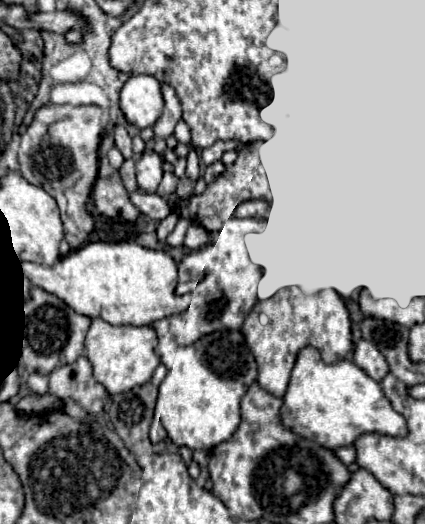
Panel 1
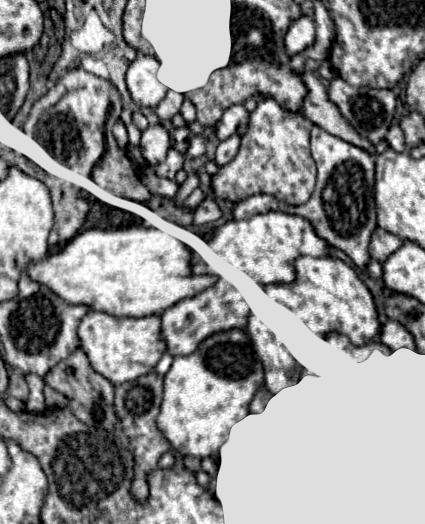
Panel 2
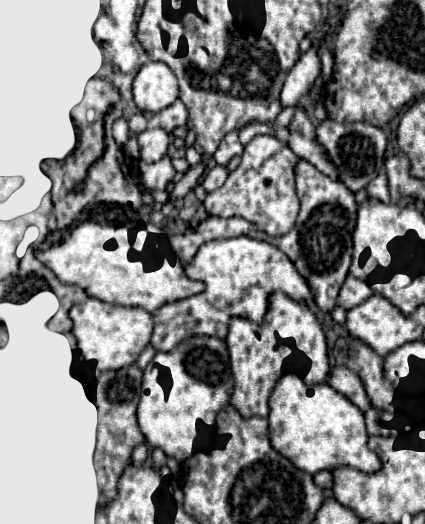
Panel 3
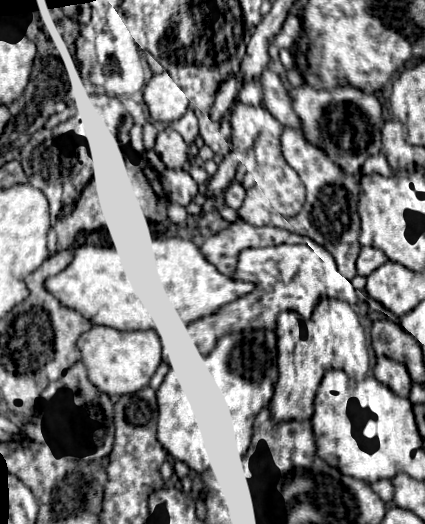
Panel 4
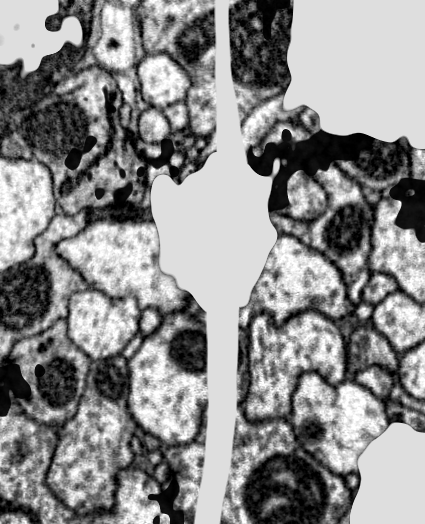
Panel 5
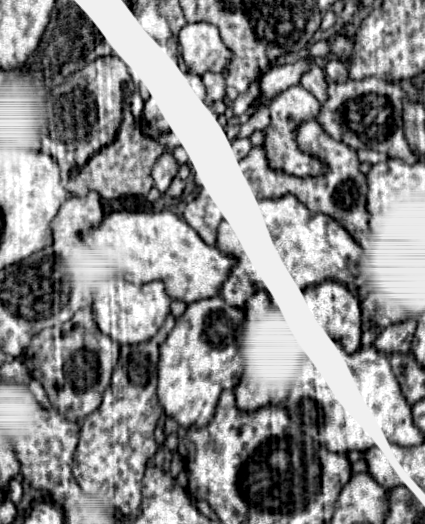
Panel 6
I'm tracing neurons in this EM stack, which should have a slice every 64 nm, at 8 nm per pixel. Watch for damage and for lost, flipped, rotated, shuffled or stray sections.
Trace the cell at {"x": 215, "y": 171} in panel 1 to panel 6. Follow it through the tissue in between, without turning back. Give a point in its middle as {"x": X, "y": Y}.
{"x": 241, "y": 148}

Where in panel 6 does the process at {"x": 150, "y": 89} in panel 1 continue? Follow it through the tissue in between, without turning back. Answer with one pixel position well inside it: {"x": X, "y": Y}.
{"x": 204, "y": 52}

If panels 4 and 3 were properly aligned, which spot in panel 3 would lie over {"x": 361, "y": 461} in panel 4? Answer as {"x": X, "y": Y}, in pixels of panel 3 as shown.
{"x": 313, "y": 454}

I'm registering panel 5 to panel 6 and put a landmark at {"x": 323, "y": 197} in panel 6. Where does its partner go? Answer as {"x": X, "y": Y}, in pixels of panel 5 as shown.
{"x": 320, "y": 230}

